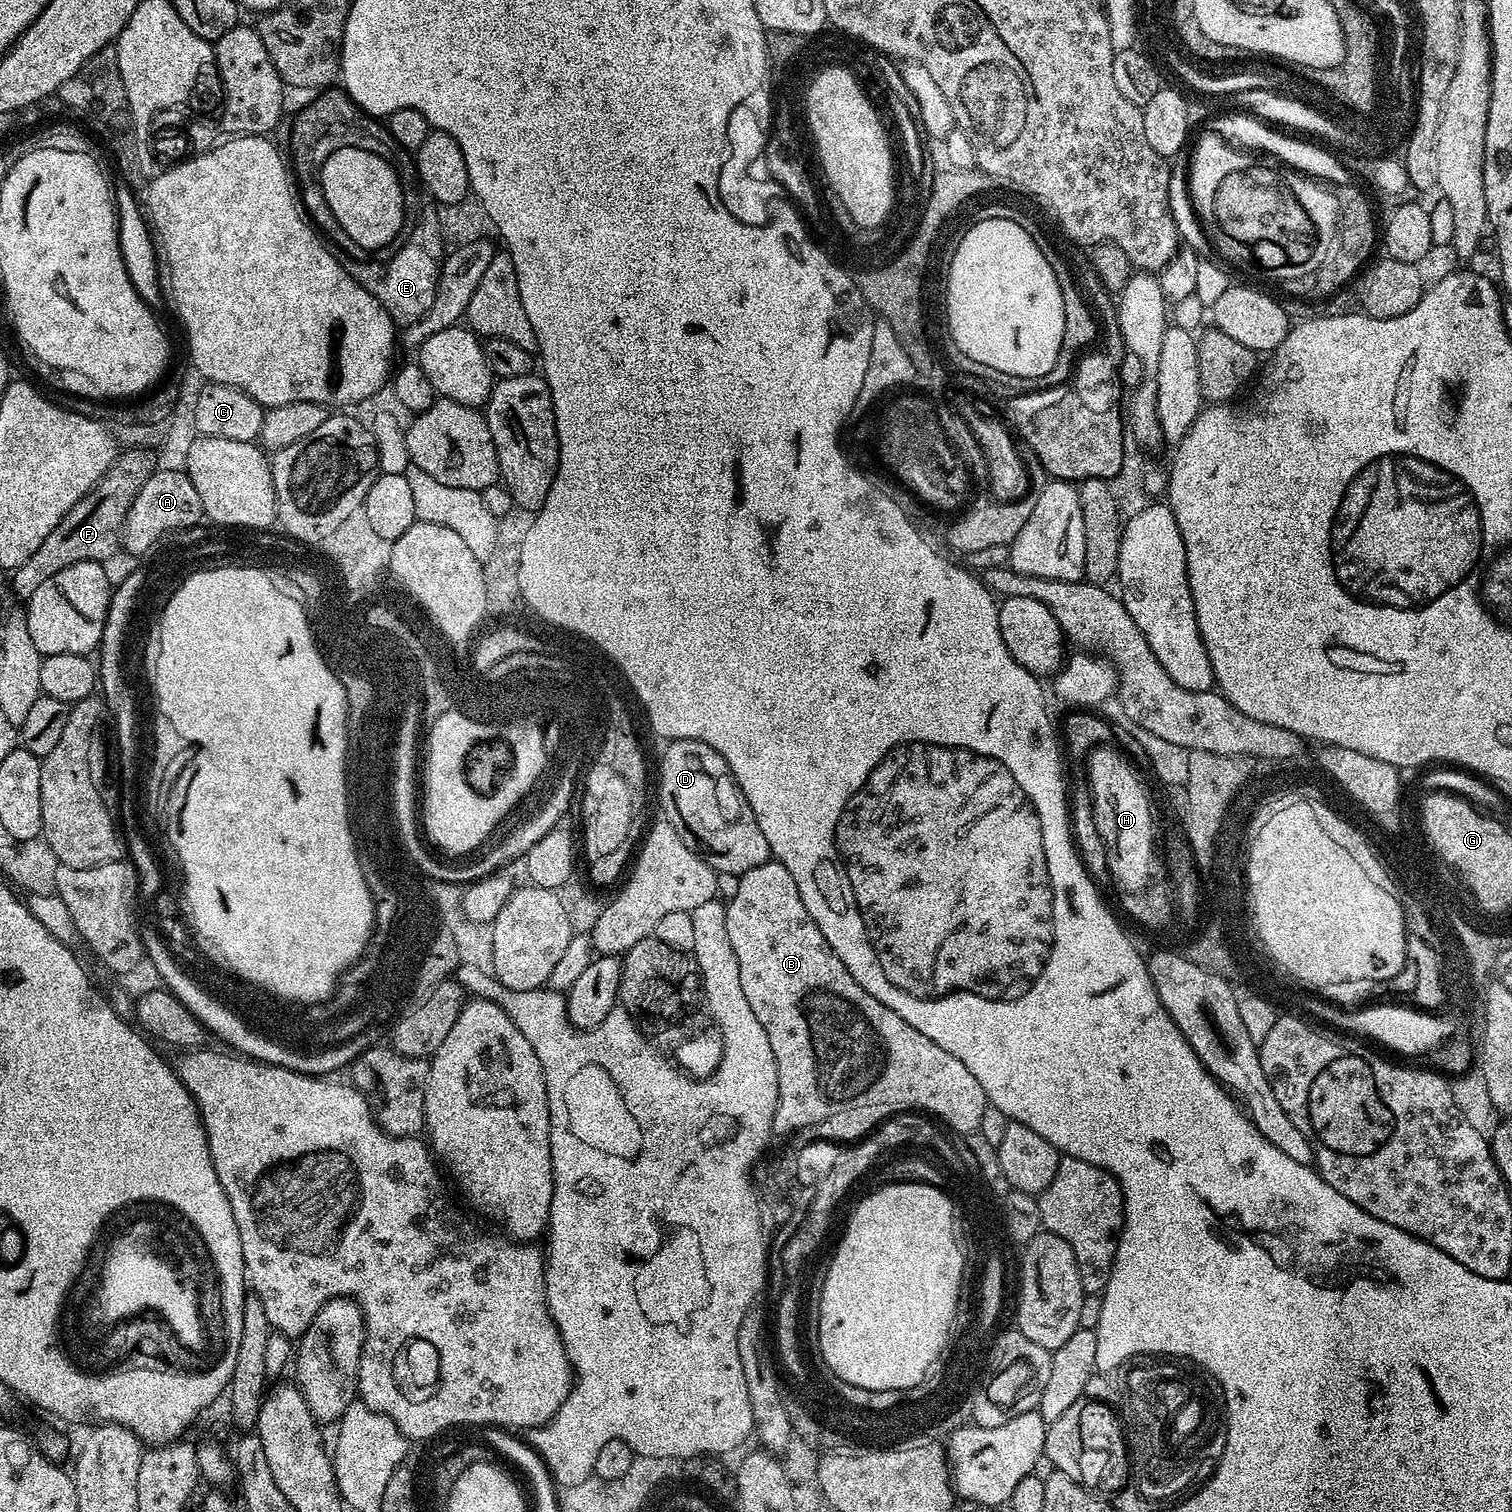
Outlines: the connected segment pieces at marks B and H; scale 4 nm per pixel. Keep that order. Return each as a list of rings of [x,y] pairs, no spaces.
[[[770,858],[762,866],[754,866],[754,870],[743,872],[735,884],[736,889],[732,892],[732,901],[727,901],[726,904],[726,930],[722,935],[730,938],[734,958],[738,958],[738,978],[742,978],[742,994],[746,994],[746,1002],[750,1002],[750,1010],[754,1010],[754,1018],[758,1018],[758,1022],[762,1022],[762,1030],[766,1030],[766,1038],[770,1038],[770,1050],[774,1050],[774,1066],[778,1066],[778,1106],[774,1110],[772,1119],[773,1133],[777,1137],[788,1136],[791,1132],[792,1135],[798,1134],[806,1126],[814,1126],[818,1122],[822,1122],[822,1118],[831,1118],[833,1114],[839,1114],[842,1110],[854,1110],[858,1106],[877,1107],[881,1110],[889,1108],[892,1111],[889,1113],[892,1114],[904,1114],[900,1112],[908,1112],[911,1108],[917,1108],[920,1112],[929,1112],[930,1115],[937,1116],[946,1127],[953,1128],[954,1131],[961,1132],[961,1134],[978,1132],[983,1111],[989,1105],[978,1078],[974,1078],[974,1074],[970,1074],[970,1070],[966,1070],[966,1066],[962,1066],[962,1062],[958,1062],[958,1058],[954,1058],[954,1054],[942,1050],[942,1046],[938,1046],[938,1042],[934,1042],[930,1038],[926,1038],[926,1034],[914,1030],[914,1026],[910,1026],[910,1022],[906,1022],[898,1014],[894,1014],[894,1010],[890,1010],[890,1006],[882,1006],[882,1002],[878,1002],[878,998],[874,998],[874,994],[866,994],[866,990],[862,990],[862,986],[858,986],[858,982],[854,982],[850,970],[846,970],[846,966],[842,966],[842,958],[838,958],[838,954],[834,954],[834,950],[830,950],[830,942],[826,942],[826,938],[822,938],[822,930],[818,930],[814,918],[810,918],[810,910],[806,910],[806,906],[802,906],[802,898],[798,894],[798,886],[795,884],[790,870],[786,870],[786,866],[782,866]]]
[[[1094,749],[1088,753],[1086,763],[1088,763],[1088,784],[1092,787],[1090,807],[1094,814],[1096,834],[1102,838],[1106,850],[1107,875],[1116,873],[1116,879],[1120,880],[1126,888],[1139,888],[1147,876],[1149,848],[1151,847],[1147,810],[1149,793],[1144,793],[1144,784],[1136,777],[1133,763],[1124,765],[1124,761],[1113,752],[1098,752]]]

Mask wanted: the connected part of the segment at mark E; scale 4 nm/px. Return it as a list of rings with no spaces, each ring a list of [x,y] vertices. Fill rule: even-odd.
[[[432,204],[423,208],[418,222],[414,226],[410,237],[400,252],[390,257],[386,262],[382,260],[356,260],[348,254],[346,248],[332,241],[323,243],[326,252],[334,258],[340,266],[367,293],[378,299],[379,304],[390,314],[393,323],[408,327],[420,321],[433,305],[434,290],[439,276],[439,259],[435,258],[437,252],[436,241],[441,241],[441,224],[439,209]]]

